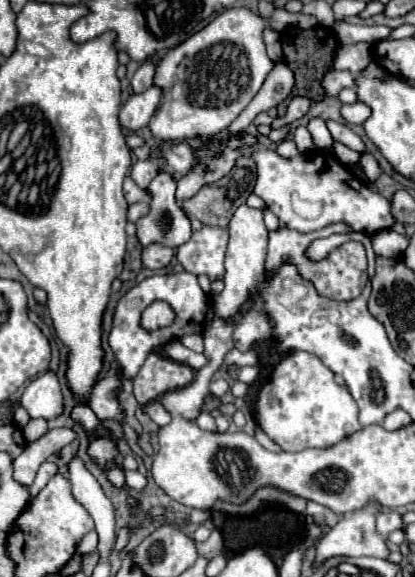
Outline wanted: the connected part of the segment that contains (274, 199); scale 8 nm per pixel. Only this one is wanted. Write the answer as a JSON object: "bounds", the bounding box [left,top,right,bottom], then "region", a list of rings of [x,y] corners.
{"bounds":[251,149,393,233],"region":[[[263,149],[255,151],[251,159],[257,165],[253,193],[267,203],[267,209],[271,209],[285,227],[309,233],[333,223],[347,223],[353,227],[353,231],[377,233],[393,225],[389,201],[383,195],[369,191],[349,167],[341,165],[329,153],[315,153],[309,157],[299,153],[293,159],[285,159],[273,149]]]}

